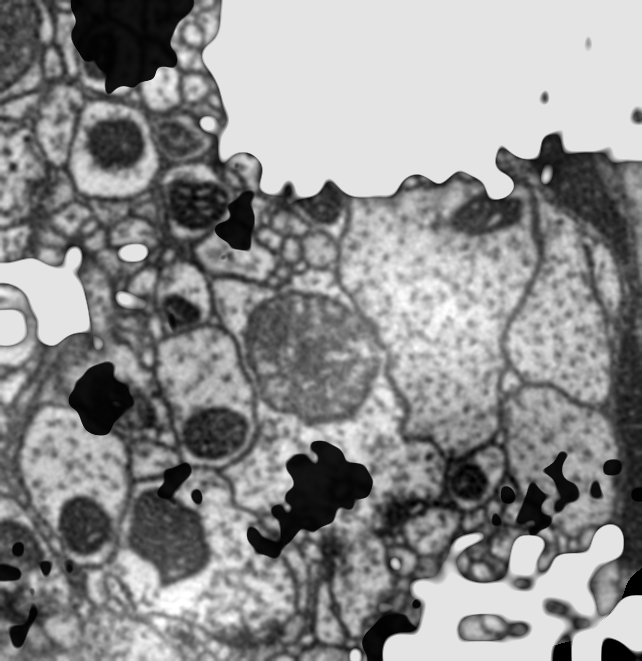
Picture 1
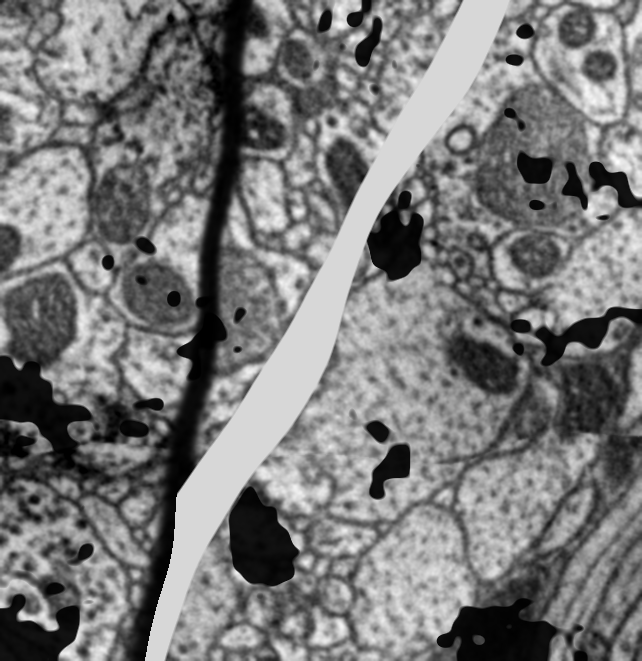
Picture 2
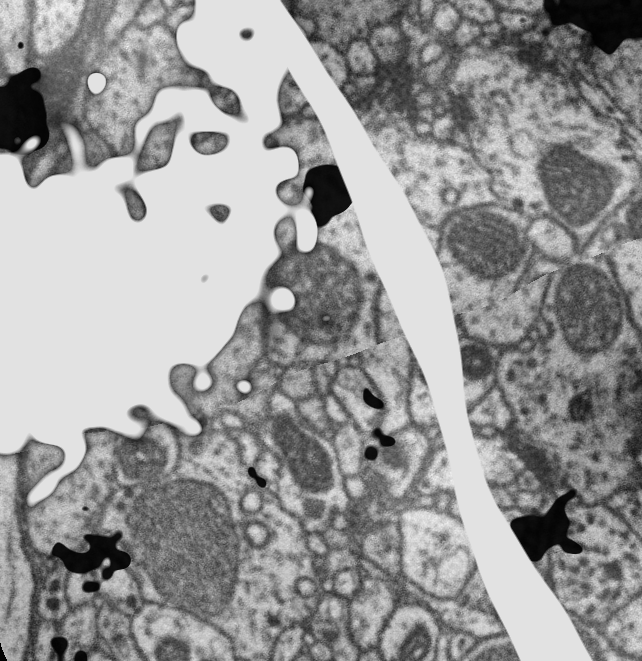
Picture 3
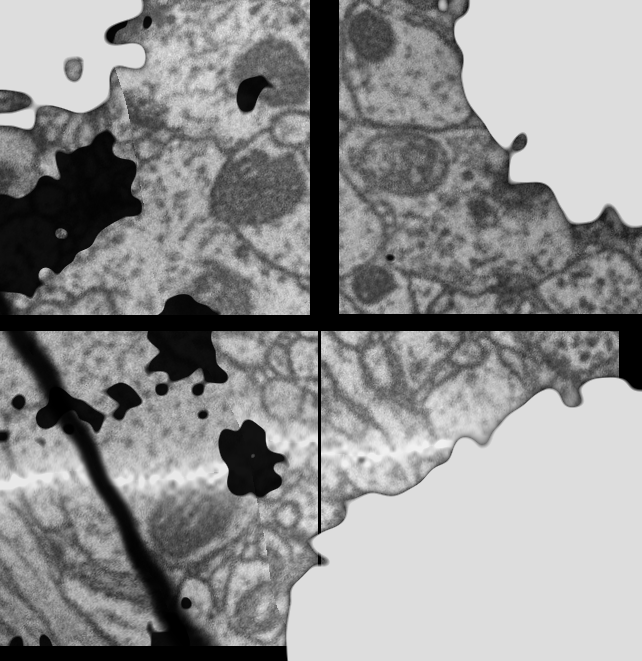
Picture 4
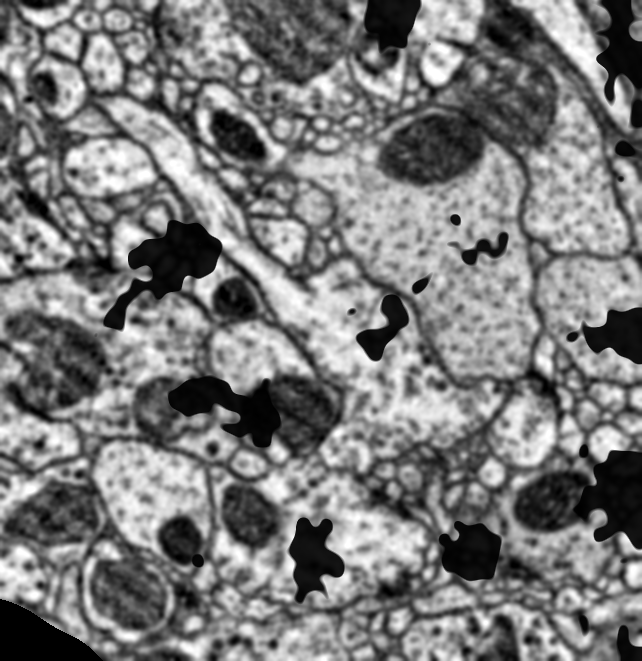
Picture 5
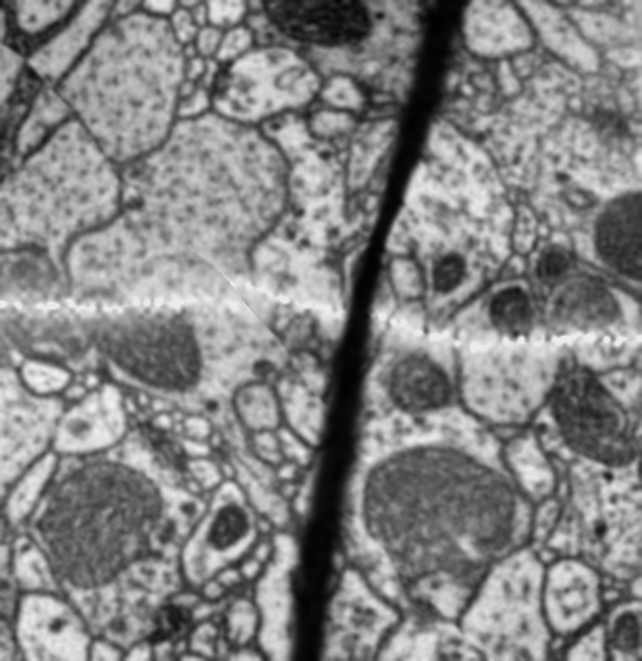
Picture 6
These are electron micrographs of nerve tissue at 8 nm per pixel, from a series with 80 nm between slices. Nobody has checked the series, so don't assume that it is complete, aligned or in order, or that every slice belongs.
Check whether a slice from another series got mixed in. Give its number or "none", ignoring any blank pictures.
none

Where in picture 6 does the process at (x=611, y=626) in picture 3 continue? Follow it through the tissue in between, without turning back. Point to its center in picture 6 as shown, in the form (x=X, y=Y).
(x=407, y=492)

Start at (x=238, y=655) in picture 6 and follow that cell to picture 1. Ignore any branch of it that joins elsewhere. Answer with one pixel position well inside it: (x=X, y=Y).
(x=162, y=85)

